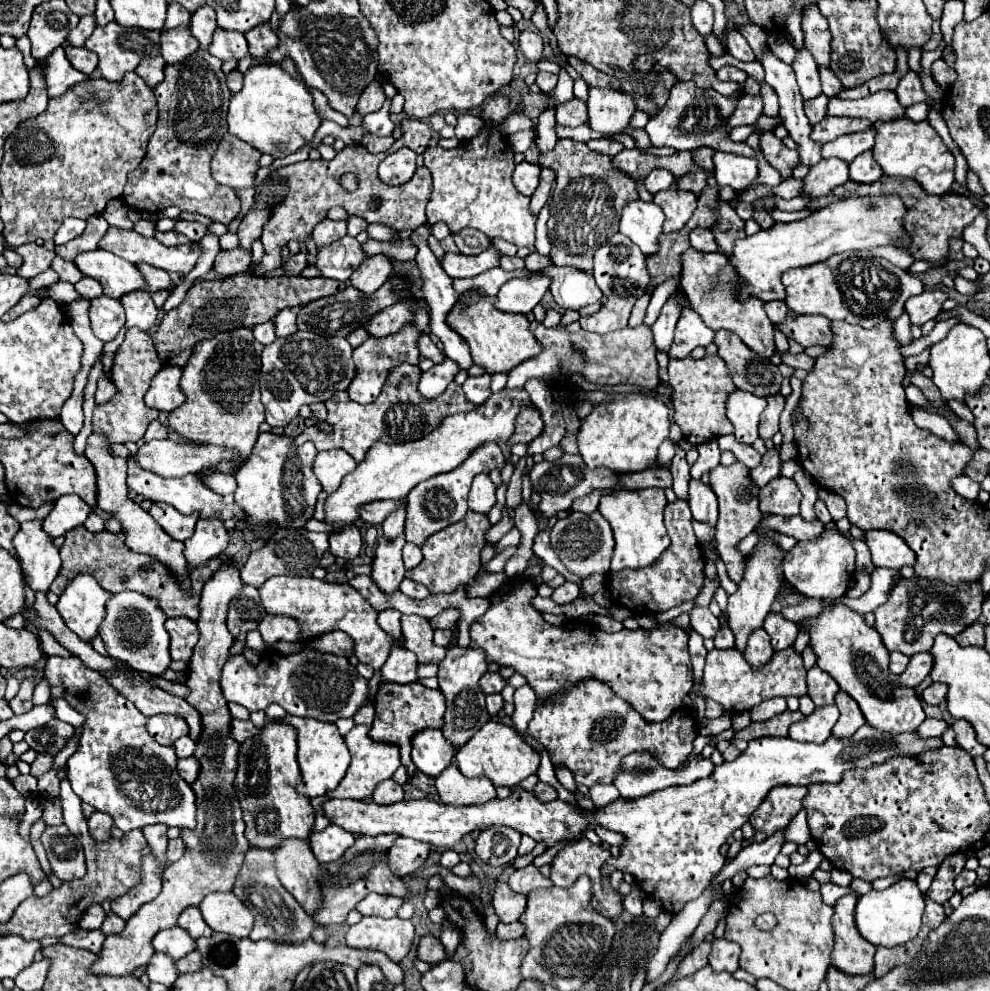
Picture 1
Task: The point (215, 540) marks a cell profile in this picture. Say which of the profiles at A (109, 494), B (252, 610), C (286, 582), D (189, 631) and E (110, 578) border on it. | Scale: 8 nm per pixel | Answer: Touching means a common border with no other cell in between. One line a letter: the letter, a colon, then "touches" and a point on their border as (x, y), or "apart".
A: touches (183, 553)
B: apart
C: apart
D: apart
E: touches (207, 562)

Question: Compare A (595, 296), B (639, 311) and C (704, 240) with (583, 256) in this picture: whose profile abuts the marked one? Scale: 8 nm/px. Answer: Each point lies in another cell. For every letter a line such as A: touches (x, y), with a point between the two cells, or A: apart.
A: touches (572, 267)
B: apart
C: apart

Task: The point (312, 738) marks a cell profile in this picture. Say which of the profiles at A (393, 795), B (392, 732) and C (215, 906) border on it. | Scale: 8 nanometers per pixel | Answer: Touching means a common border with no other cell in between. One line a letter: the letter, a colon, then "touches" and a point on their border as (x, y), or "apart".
A: apart
B: apart
C: apart

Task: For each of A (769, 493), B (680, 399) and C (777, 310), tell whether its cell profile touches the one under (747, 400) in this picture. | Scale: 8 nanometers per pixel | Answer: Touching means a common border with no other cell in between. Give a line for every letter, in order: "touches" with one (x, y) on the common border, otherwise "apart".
A: apart
B: touches (727, 414)
C: apart

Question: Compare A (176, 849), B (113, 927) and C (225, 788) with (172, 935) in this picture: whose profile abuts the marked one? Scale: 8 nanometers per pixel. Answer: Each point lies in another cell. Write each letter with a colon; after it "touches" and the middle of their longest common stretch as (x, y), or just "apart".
A: apart
B: apart
C: touches (157, 932)

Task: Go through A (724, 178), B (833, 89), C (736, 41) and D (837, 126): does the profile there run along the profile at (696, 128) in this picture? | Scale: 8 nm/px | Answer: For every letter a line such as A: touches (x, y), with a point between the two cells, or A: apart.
A: touches (730, 152)
B: apart
C: apart
D: apart

